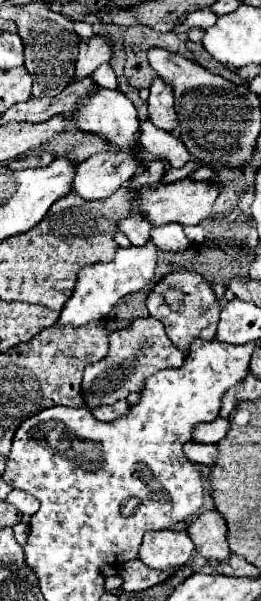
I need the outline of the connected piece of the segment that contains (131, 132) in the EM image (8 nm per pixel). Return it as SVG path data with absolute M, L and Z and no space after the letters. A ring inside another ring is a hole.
M99 89L89 99L81 101L79 109L73 113L73 121L81 131L101 135L113 151L125 151L125 153L139 153L141 151L141 131L139 131L139 119L133 103L121 93L111 89Z

